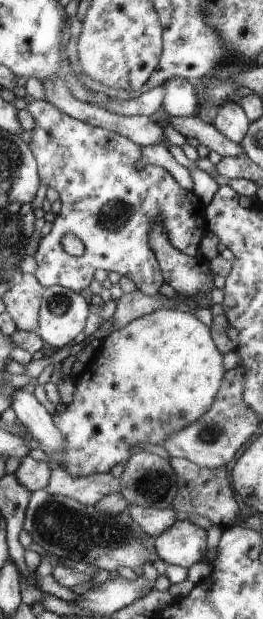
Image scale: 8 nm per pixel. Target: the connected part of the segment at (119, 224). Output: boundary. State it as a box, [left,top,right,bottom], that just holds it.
[26,99,206,295]

